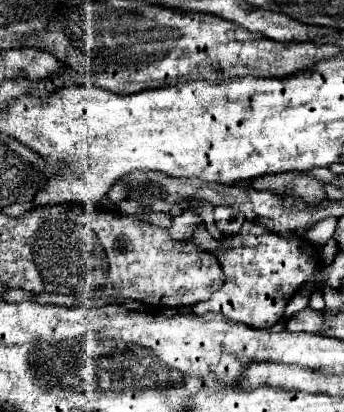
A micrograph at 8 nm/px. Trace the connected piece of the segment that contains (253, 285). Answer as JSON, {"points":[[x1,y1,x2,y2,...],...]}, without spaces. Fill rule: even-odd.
{"points":[[245,222,237,234,225,234,225,246,229,252,229,262,221,262,221,268,225,272,223,294,227,296,219,302,219,312,235,322,245,322,253,328,273,326,283,316,285,304,293,292,313,278,313,260,307,260,305,256,313,254,313,248,299,248,299,236,277,236,265,230,265,226,257,226,257,222],[227,236,231,242,227,242],[283,282,287,286,283,286]]}

